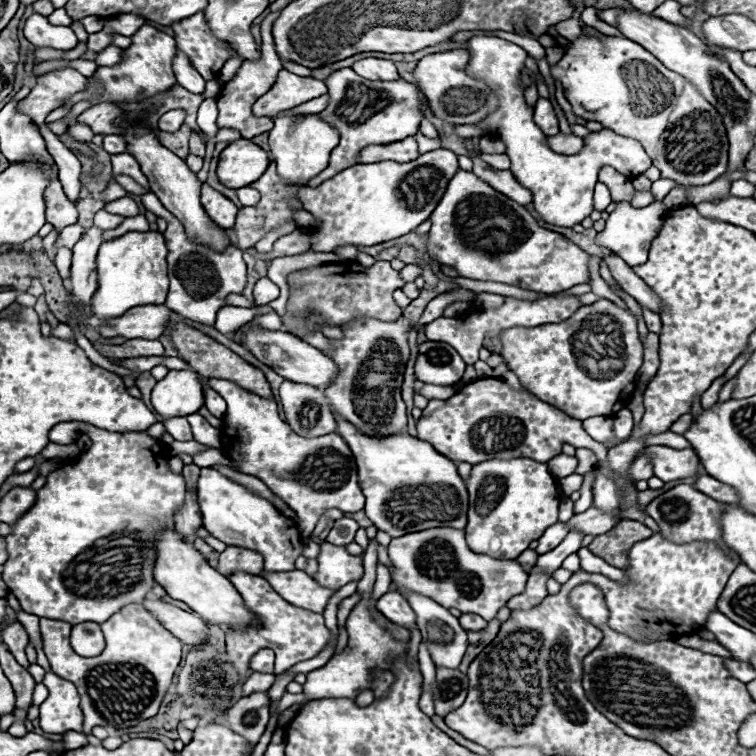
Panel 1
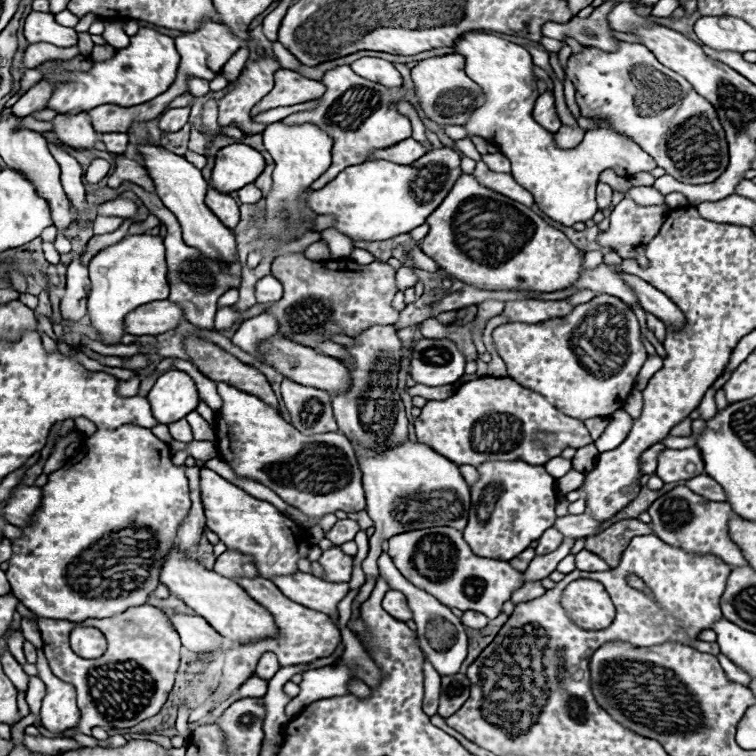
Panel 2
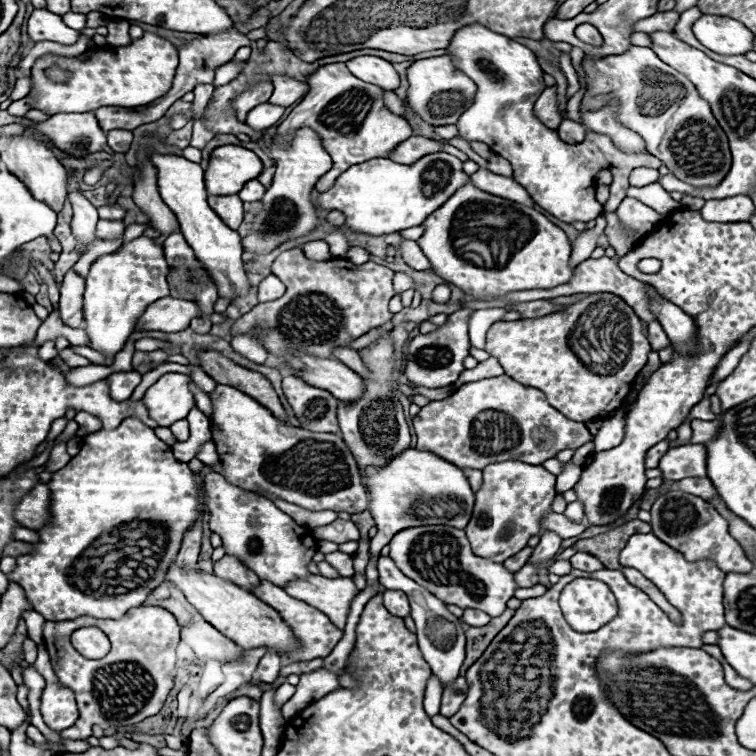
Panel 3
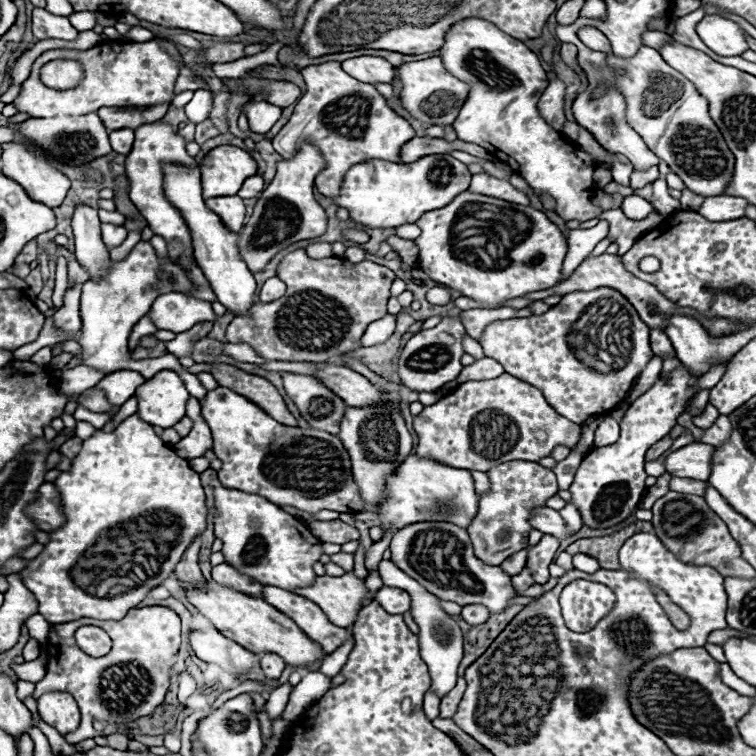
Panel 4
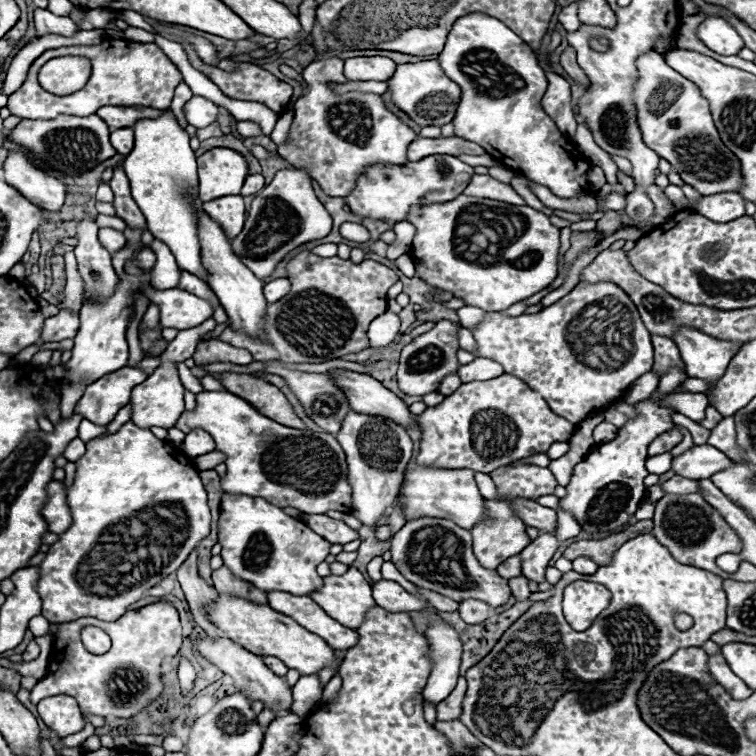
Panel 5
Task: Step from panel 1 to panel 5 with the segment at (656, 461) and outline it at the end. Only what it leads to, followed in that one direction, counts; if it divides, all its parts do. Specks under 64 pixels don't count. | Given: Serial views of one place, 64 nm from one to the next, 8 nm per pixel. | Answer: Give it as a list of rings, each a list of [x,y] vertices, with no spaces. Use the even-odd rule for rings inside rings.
[[[710,444],[692,446],[690,450],[686,450],[684,454],[672,460],[672,470],[678,476],[692,478],[692,480],[710,478],[712,474],[726,470],[730,466],[734,466],[734,462],[724,452],[720,452]]]

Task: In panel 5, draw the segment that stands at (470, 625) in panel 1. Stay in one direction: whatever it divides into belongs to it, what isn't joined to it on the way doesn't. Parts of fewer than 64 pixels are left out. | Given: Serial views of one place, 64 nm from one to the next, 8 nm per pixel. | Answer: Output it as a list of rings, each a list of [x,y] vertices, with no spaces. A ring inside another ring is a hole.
[[[464,600],[460,602],[458,612],[466,624],[480,624],[490,616],[490,606],[480,600]]]

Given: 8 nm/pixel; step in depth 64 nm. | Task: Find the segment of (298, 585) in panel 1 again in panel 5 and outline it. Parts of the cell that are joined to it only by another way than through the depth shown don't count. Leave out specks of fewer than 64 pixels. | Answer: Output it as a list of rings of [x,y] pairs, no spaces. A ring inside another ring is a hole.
[[[356,568],[342,576],[326,576],[324,586],[312,594],[312,600],[348,628],[358,628],[374,606],[370,584]]]

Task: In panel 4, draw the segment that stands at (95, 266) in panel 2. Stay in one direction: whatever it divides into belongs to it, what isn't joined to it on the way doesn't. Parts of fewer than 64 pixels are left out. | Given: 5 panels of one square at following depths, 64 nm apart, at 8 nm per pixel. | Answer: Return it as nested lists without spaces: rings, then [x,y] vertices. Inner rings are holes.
[[[138,242],[126,260],[108,264],[108,280],[86,282],[82,286],[82,330],[80,330],[80,338],[78,338],[78,344],[82,350],[80,350],[80,354],[76,354],[76,360],[80,360],[80,366],[88,366],[88,368],[100,370],[104,374],[132,368],[132,370],[140,372],[144,378],[152,378],[156,372],[172,368],[183,380],[191,396],[199,401],[204,399],[207,390],[201,385],[197,376],[186,371],[174,355],[166,353],[159,358],[132,360],[130,352],[128,352],[128,336],[130,336],[132,326],[150,310],[150,306],[158,294],[193,290],[195,290],[194,284],[180,265],[160,260],[156,256],[154,248],[150,246],[150,242]],[[160,269],[170,272],[174,282],[158,280]]]

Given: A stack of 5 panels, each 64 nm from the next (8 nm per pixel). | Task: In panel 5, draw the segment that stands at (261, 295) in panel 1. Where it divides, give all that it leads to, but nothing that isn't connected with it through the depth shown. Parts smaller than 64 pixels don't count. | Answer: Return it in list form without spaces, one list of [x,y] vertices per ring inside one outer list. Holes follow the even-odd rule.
[[[276,278],[264,286],[264,296],[268,302],[276,302],[276,300],[284,298],[284,294],[288,294],[288,290],[290,290],[288,278]]]

